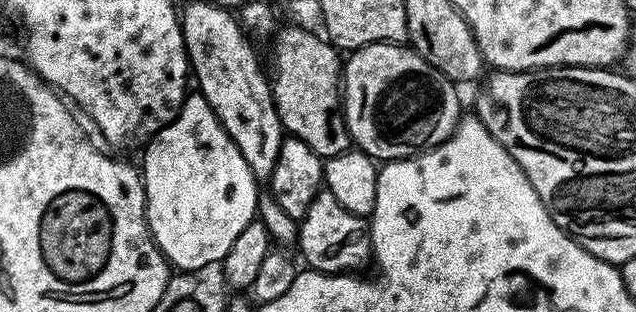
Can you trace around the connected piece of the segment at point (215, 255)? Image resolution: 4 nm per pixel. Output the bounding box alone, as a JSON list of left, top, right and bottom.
[143,94,258,273]

